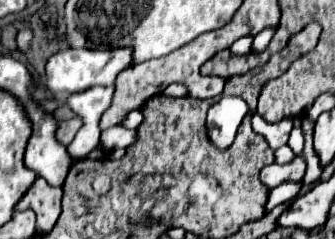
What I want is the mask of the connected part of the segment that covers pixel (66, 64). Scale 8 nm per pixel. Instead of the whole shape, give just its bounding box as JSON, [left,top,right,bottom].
[46,49,130,93]

